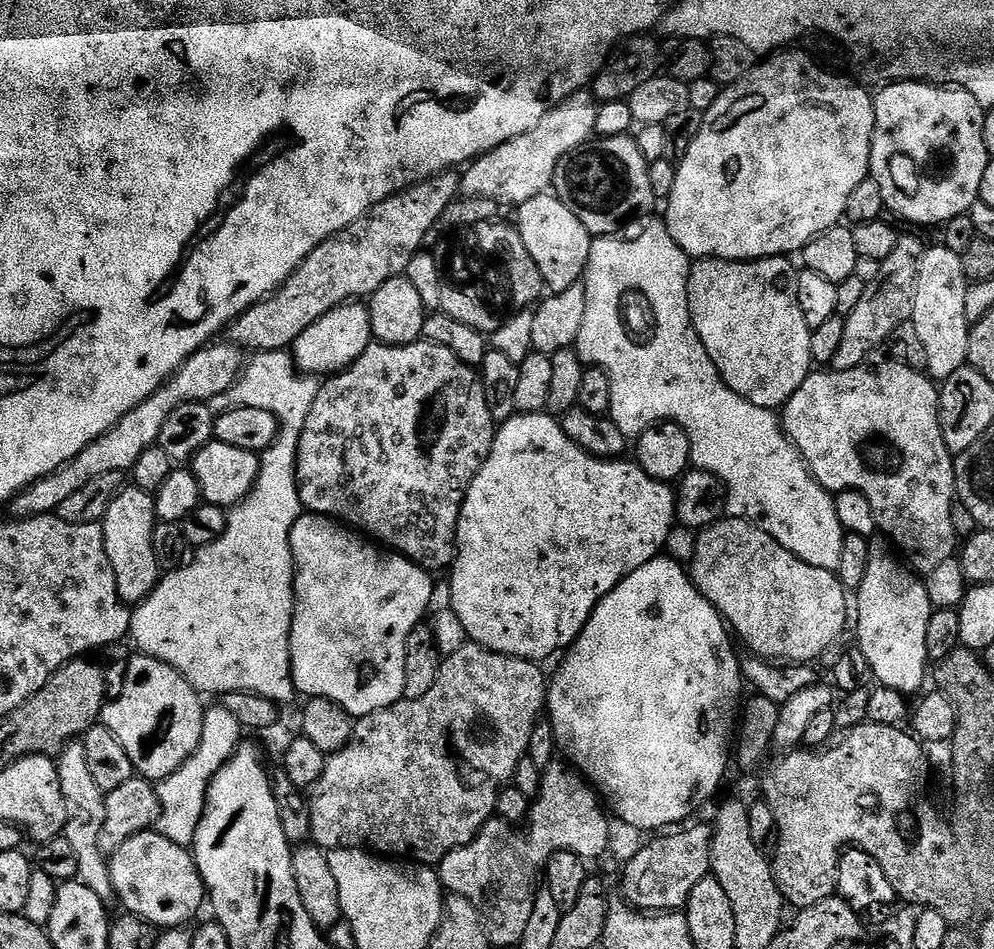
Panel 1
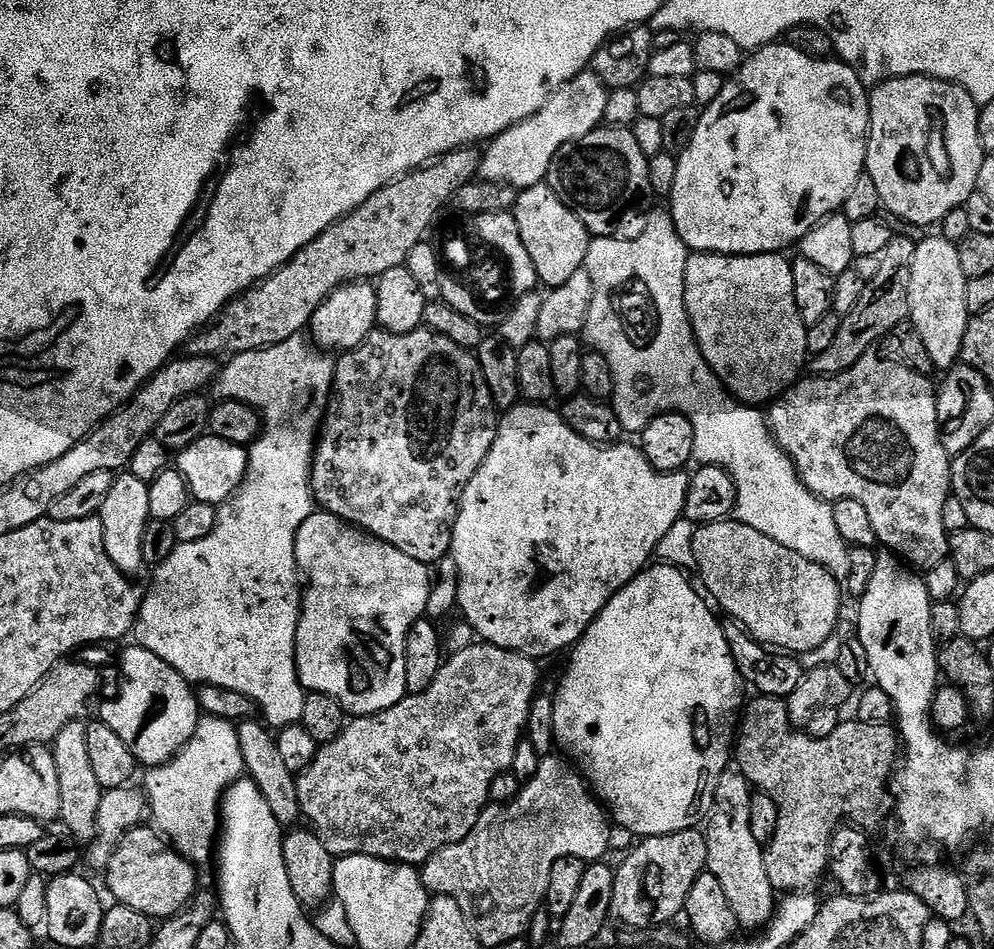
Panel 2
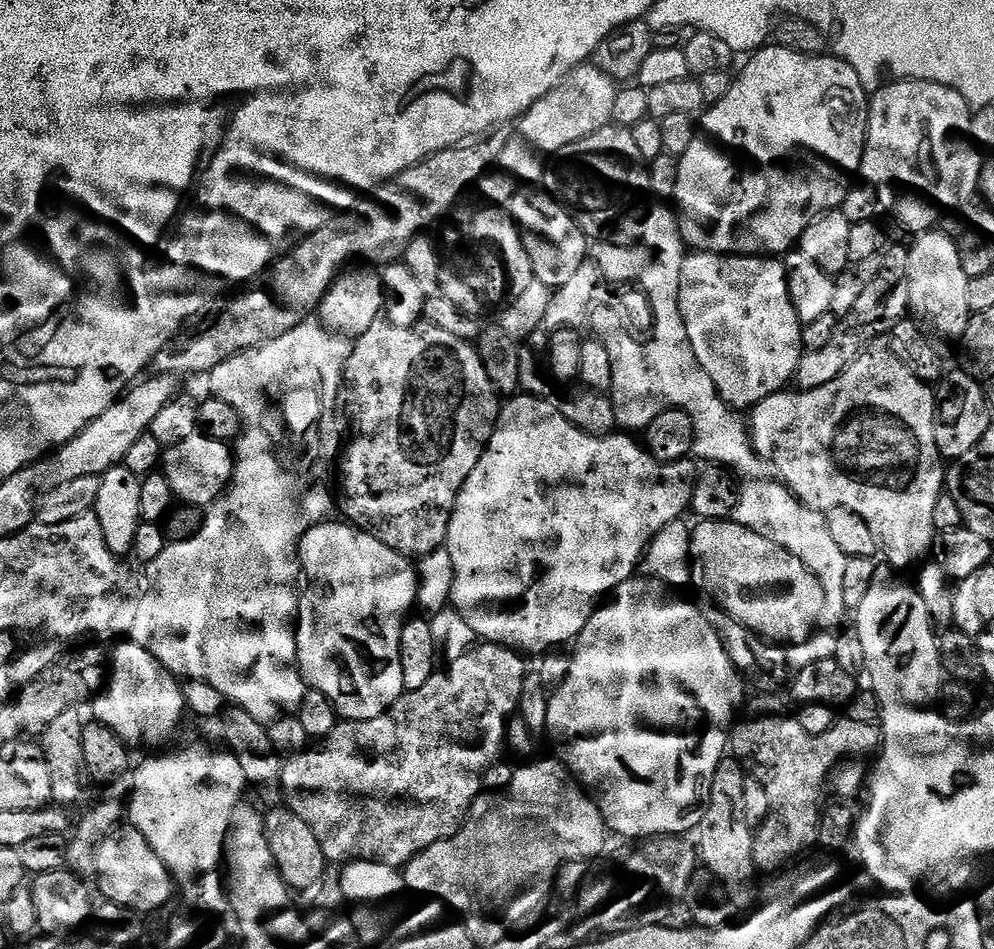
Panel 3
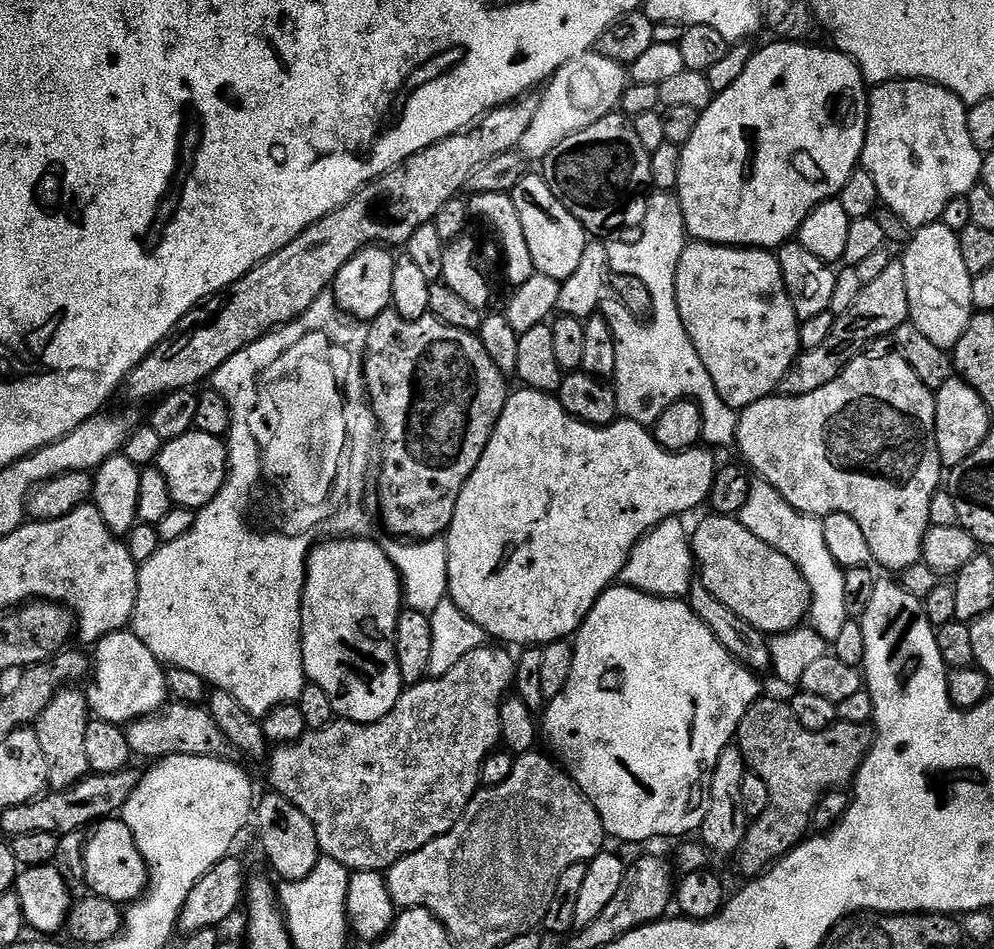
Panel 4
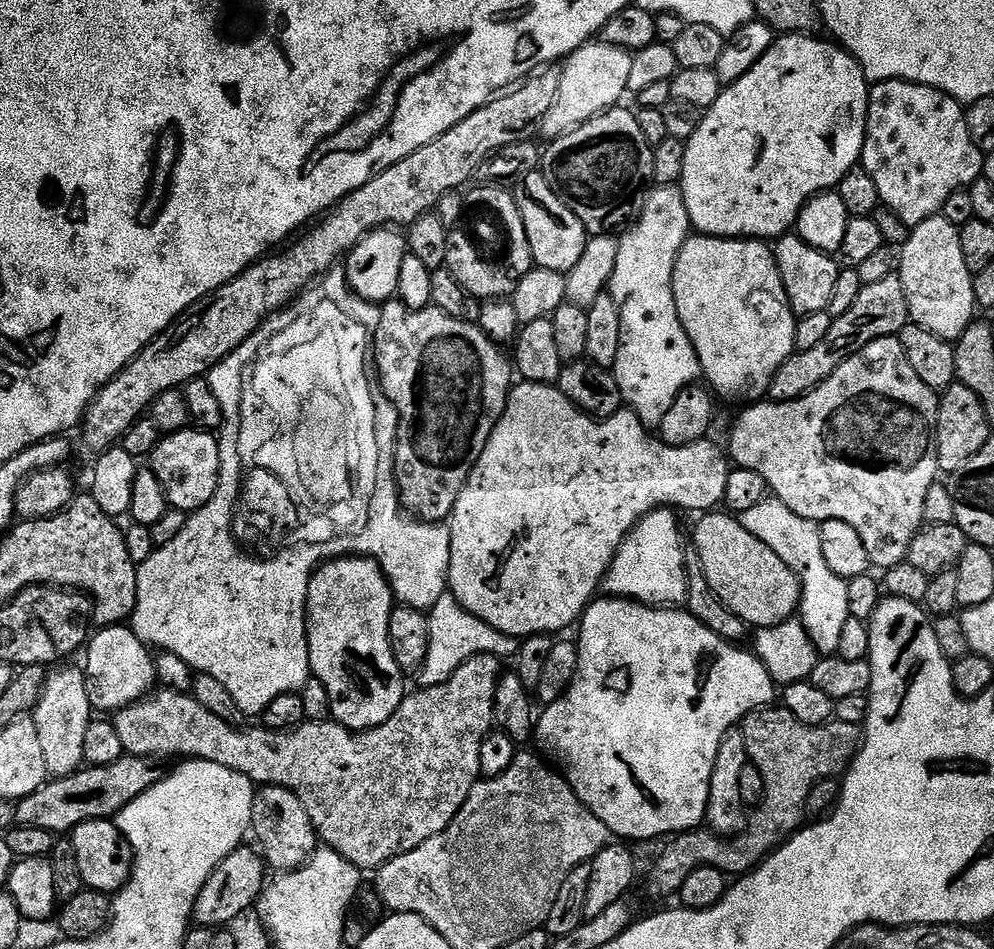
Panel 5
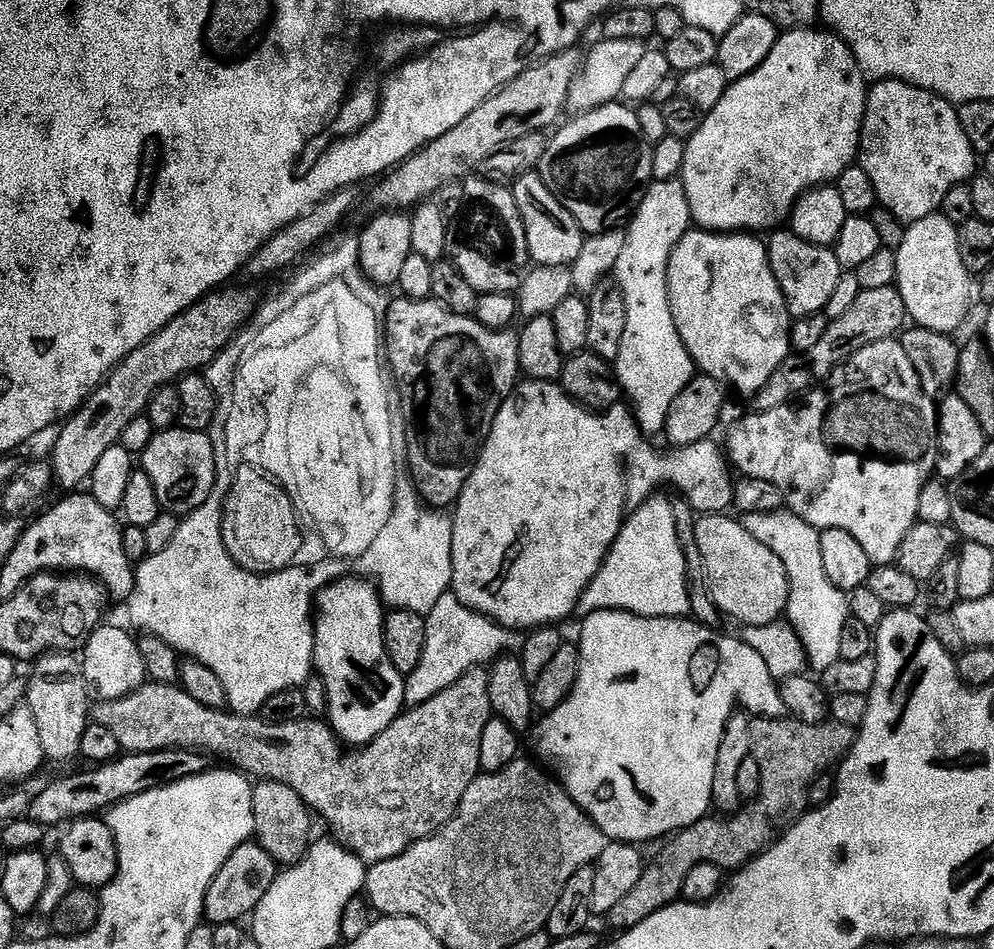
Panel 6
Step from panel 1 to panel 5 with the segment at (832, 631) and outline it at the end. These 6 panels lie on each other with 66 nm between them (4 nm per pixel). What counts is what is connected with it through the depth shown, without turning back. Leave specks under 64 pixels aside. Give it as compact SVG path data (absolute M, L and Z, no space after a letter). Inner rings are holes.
M713 510L701 515L696 524L696 529L692 532L691 543L694 545L696 553L700 556L702 570L706 574L708 588L725 604L745 625L753 629L772 627L785 620L793 619L797 615L800 607L800 579L792 573L790 566L766 546L766 542L758 542L746 526L742 526L735 515L724 510Z

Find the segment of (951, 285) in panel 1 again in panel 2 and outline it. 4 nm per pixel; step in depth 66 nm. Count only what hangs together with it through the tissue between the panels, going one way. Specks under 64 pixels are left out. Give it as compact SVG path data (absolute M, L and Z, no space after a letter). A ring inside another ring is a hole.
M936 234L929 240L920 240L914 250L910 266L910 294L908 311L910 323L918 330L926 350L937 369L955 368L960 360L962 338L966 334L969 311L966 306L966 274L962 274L962 261L958 259L958 247L943 235Z

